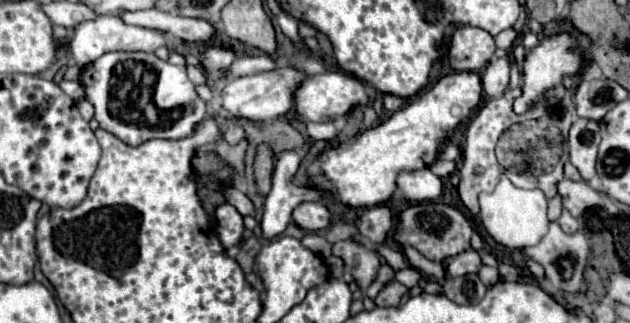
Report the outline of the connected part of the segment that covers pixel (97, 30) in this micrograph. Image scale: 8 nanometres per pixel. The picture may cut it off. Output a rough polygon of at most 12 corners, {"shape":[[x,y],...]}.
{"shape":[[117,16],[81,22],[71,40],[79,66],[111,50],[171,46],[161,30]]}

